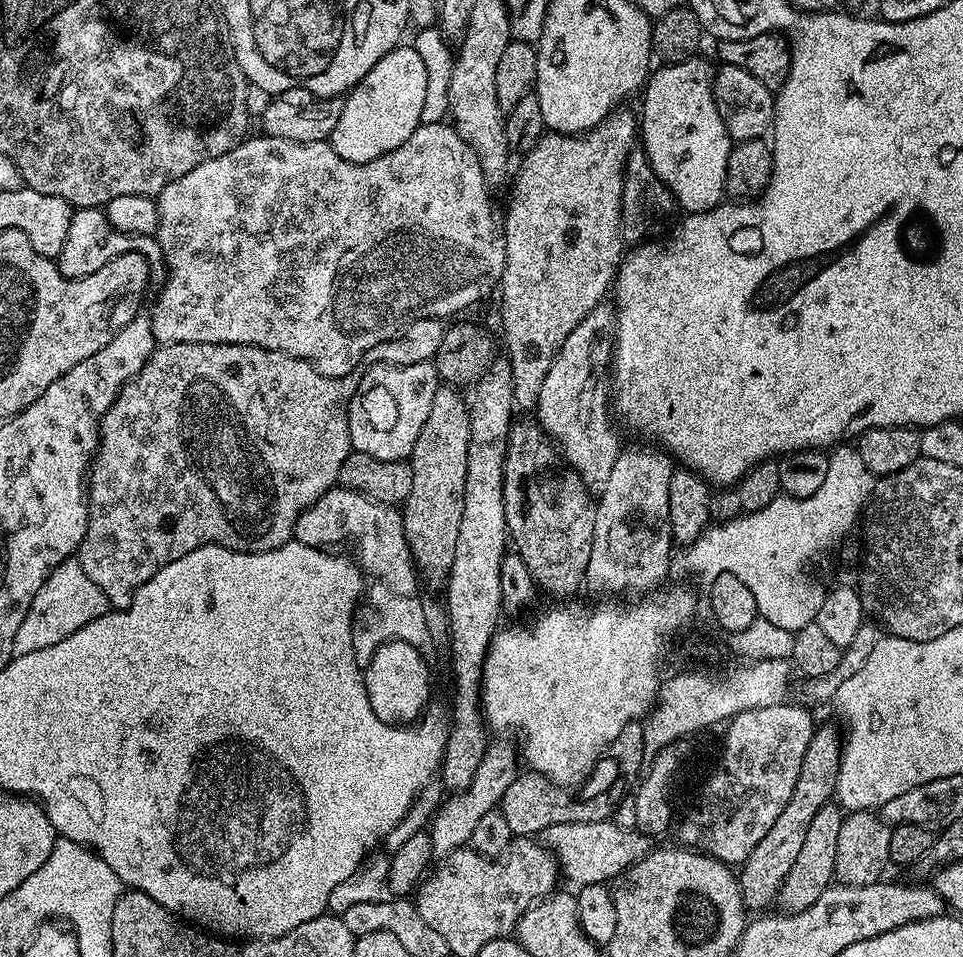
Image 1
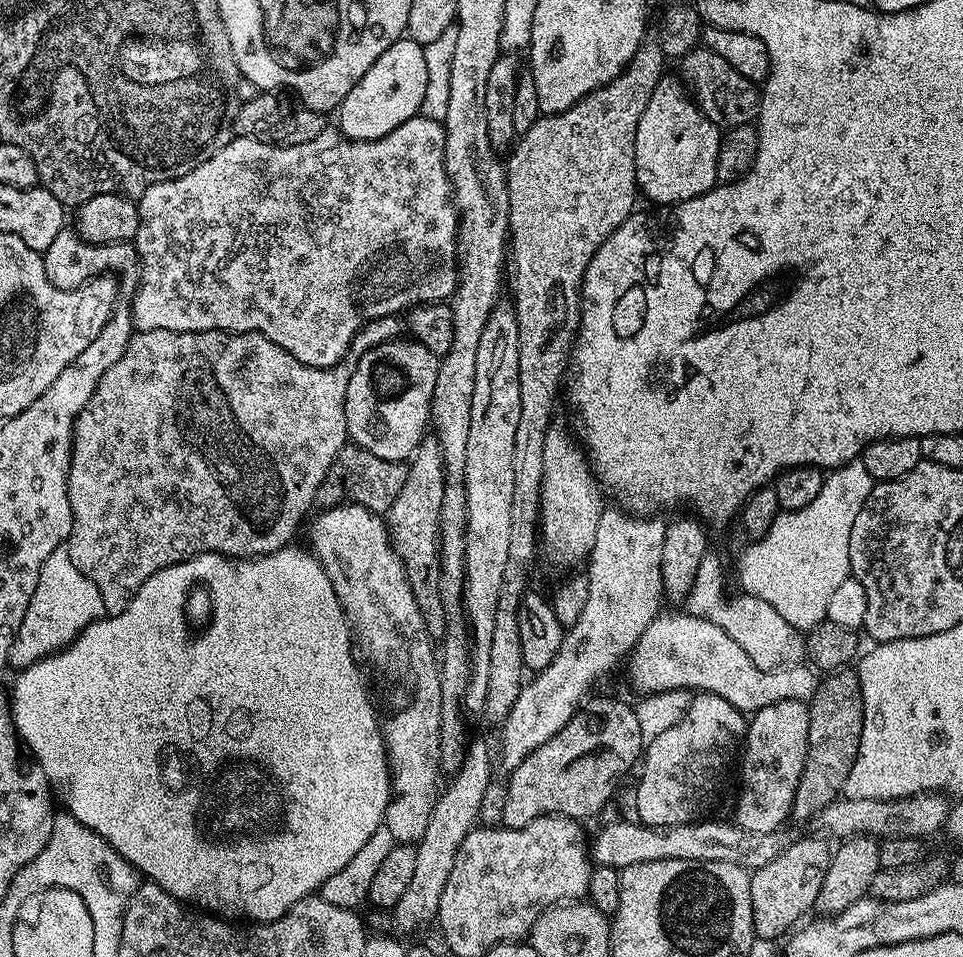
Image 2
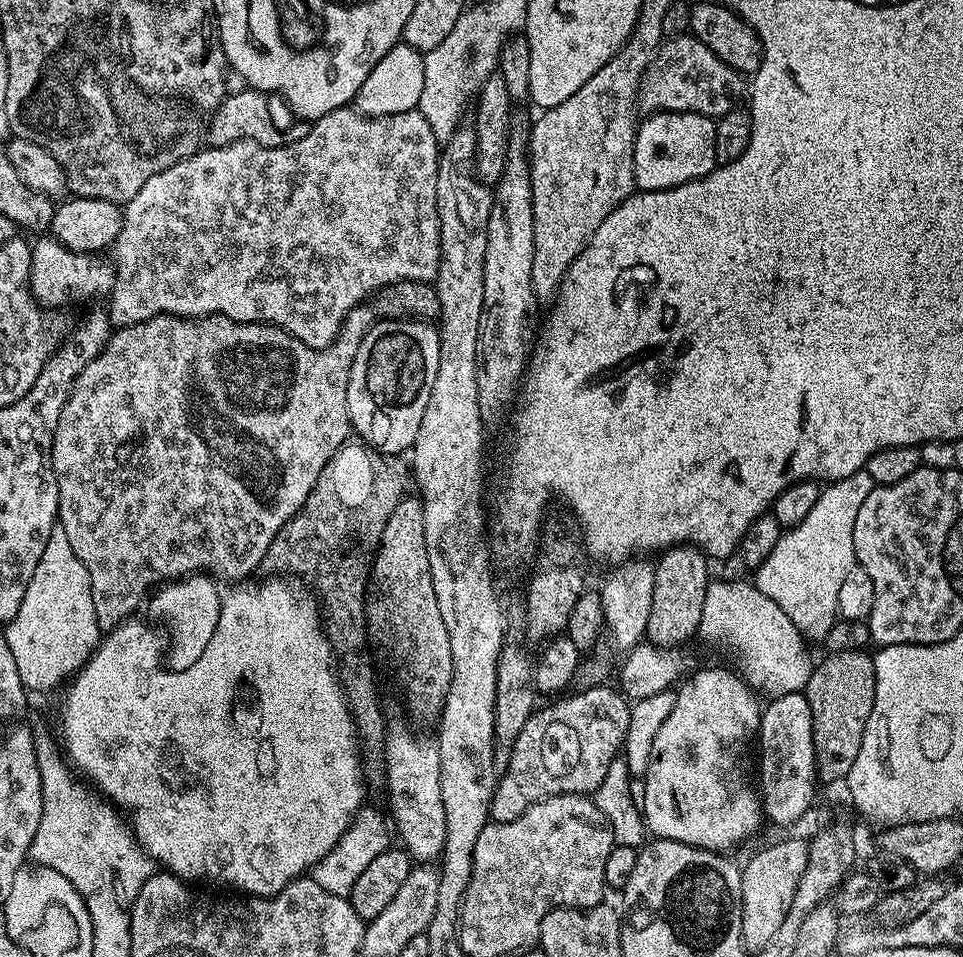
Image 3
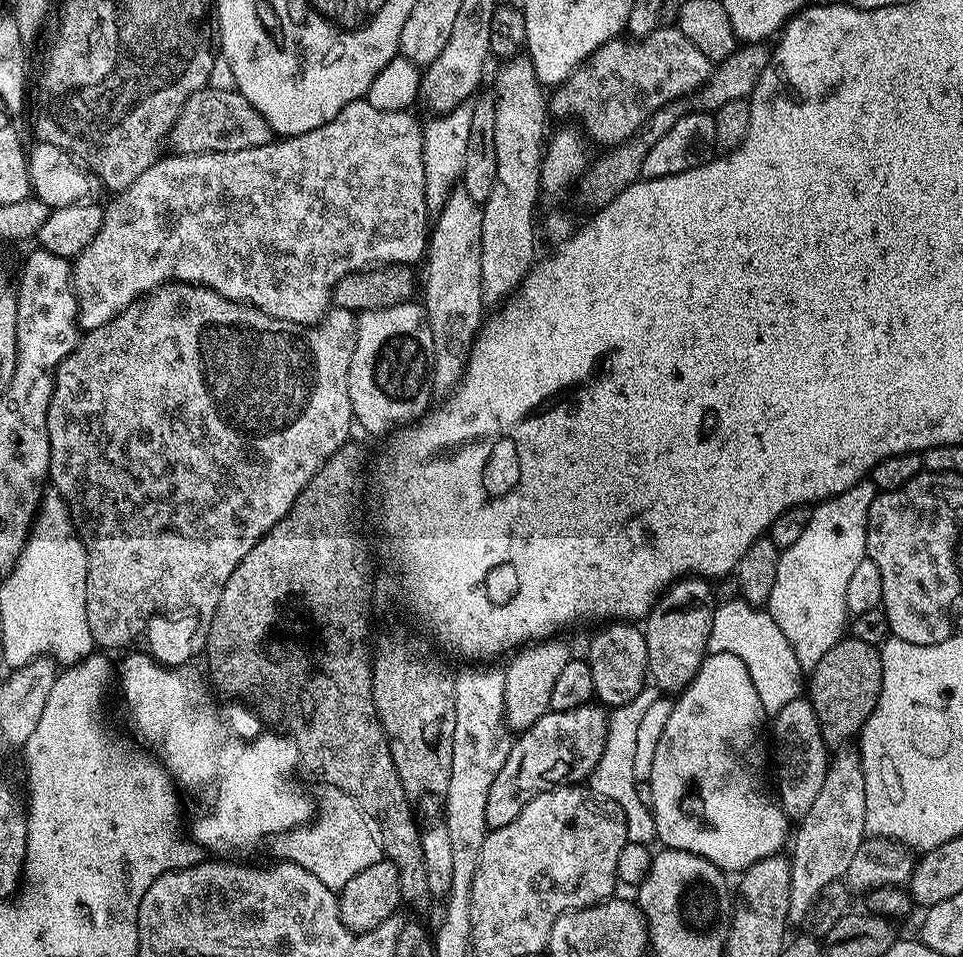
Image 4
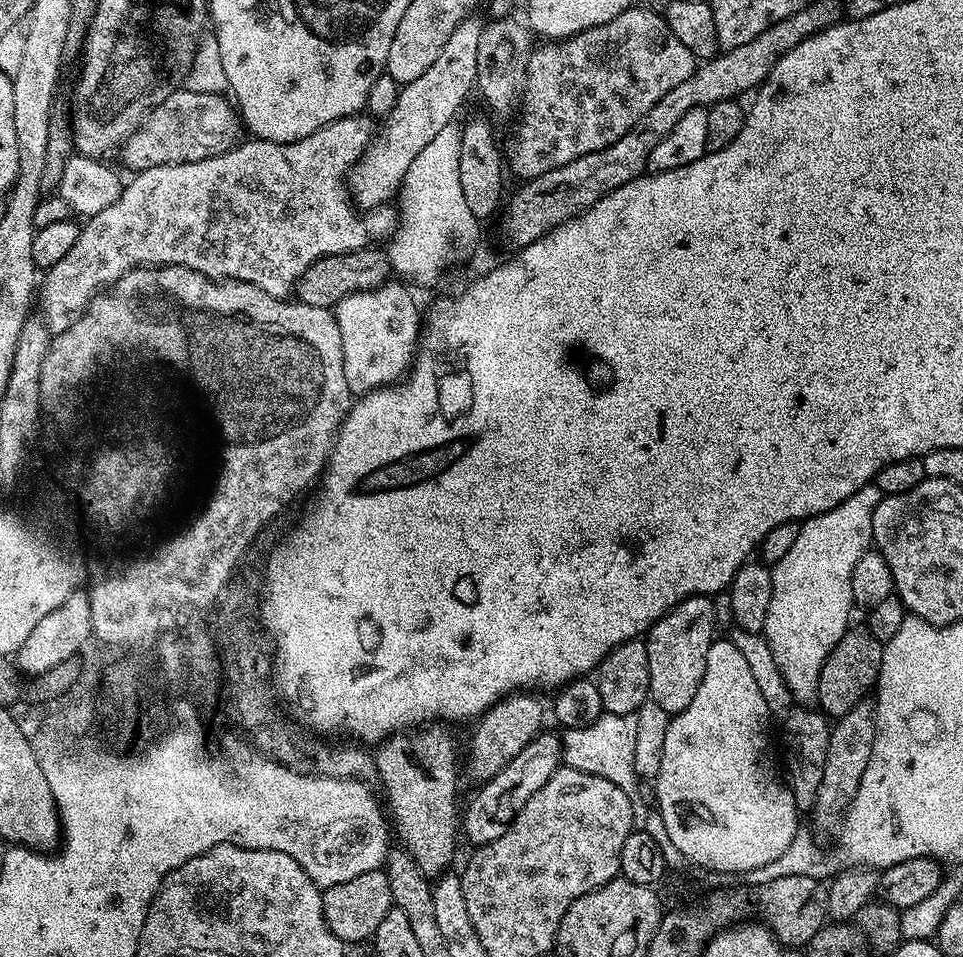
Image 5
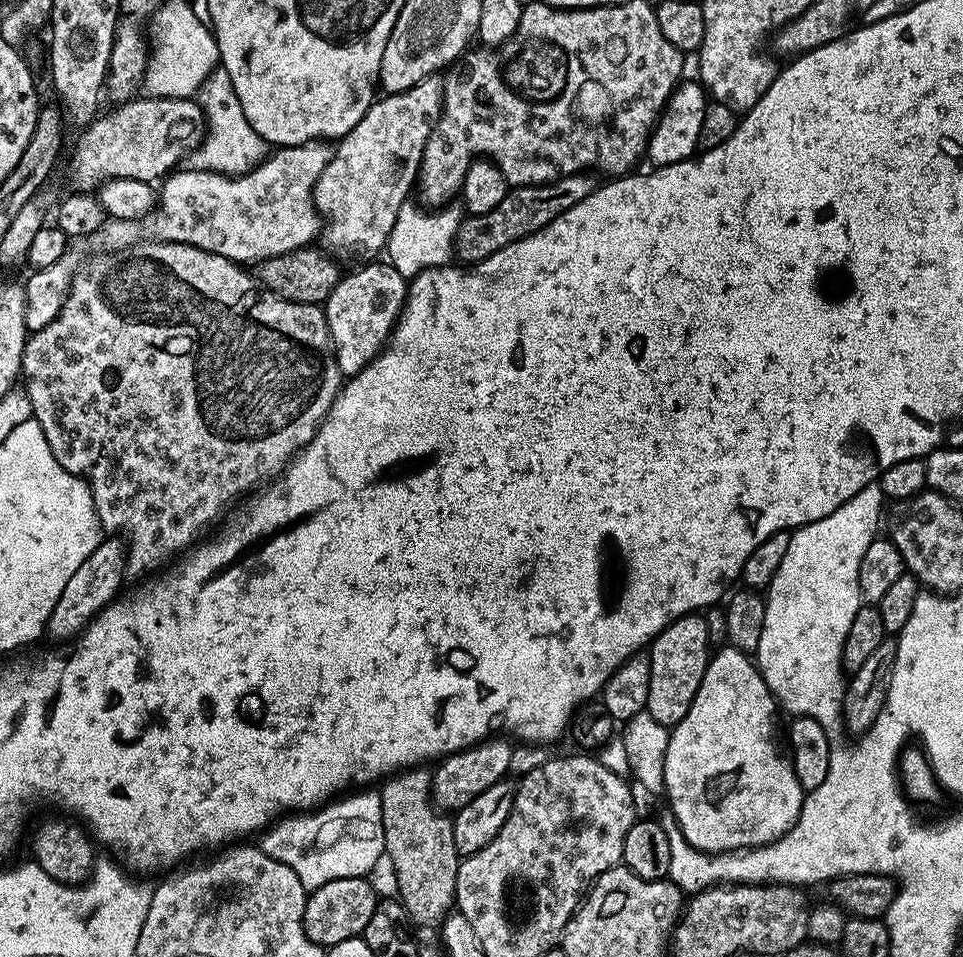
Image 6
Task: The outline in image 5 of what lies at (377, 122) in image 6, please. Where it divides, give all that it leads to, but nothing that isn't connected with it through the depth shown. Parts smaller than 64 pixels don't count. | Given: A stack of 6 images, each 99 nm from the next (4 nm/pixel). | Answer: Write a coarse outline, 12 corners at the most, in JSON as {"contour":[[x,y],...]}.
{"contour":[[478,16],[433,65],[349,172],[361,209],[395,199],[416,155],[475,89]]}

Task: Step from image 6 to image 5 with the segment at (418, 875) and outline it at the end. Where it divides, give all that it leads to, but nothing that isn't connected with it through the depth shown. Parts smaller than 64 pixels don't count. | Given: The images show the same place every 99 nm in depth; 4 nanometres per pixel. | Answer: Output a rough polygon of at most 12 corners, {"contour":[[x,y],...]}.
{"contour":[[443,723],[374,752],[399,843],[429,878],[458,840],[456,748]]}

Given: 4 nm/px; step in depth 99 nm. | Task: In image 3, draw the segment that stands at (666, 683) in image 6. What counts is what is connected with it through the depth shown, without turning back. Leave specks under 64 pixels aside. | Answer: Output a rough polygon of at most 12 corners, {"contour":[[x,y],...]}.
{"contour":[[681,546],[655,561],[647,643],[699,633],[709,557]]}

